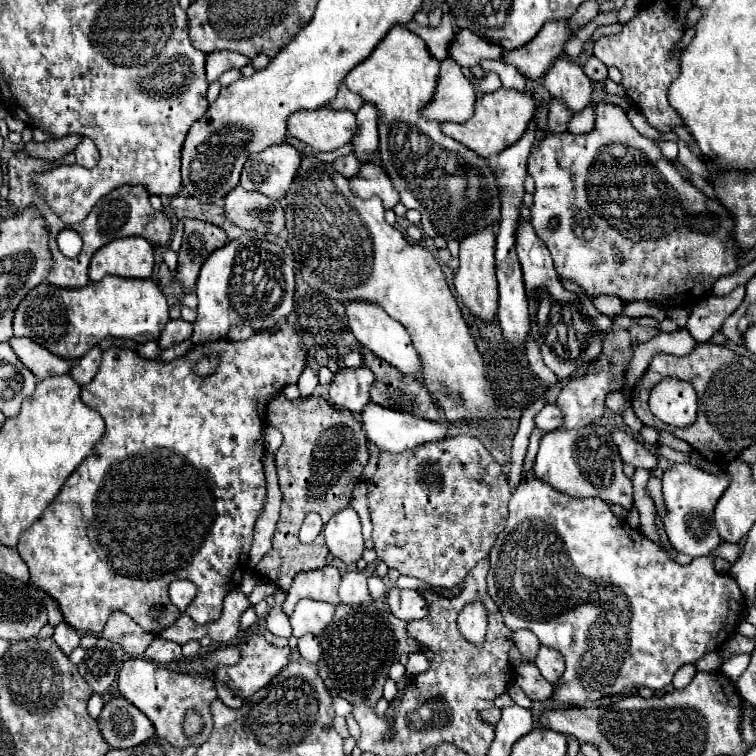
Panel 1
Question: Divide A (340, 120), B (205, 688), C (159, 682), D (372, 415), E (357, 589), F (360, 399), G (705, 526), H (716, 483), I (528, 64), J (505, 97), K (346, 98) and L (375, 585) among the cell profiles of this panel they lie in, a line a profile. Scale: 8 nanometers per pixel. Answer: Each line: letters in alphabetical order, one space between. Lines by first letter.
A
B C
D
E
F
G H
I
J
K
L

